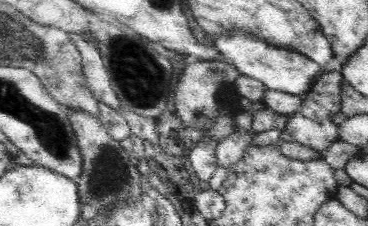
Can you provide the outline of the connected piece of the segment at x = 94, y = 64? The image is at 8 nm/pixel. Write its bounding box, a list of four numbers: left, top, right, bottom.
[68,32,122,110]

